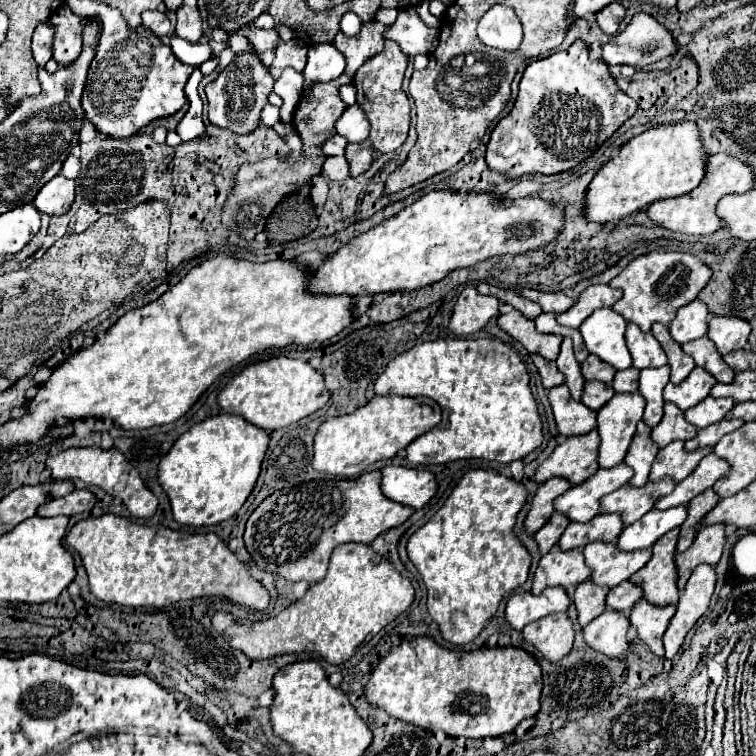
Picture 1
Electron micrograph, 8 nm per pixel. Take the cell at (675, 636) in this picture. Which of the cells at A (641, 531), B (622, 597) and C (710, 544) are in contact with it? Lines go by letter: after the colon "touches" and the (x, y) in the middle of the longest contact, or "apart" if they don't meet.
A: apart
B: apart
C: touches (693, 570)

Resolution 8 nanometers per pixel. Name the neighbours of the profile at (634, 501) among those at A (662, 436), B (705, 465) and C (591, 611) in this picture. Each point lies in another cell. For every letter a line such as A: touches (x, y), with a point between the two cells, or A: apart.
A: apart
B: touches (664, 495)
C: apart

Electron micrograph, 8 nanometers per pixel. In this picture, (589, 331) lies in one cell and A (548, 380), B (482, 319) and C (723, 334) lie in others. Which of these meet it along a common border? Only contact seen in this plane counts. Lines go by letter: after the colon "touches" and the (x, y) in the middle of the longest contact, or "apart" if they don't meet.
A: apart
B: apart
C: apart

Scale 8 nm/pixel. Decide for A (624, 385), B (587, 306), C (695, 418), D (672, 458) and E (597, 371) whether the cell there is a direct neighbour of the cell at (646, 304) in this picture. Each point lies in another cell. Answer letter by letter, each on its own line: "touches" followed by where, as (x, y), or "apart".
A: apart
B: touches (616, 288)
C: apart
D: apart
E: apart

